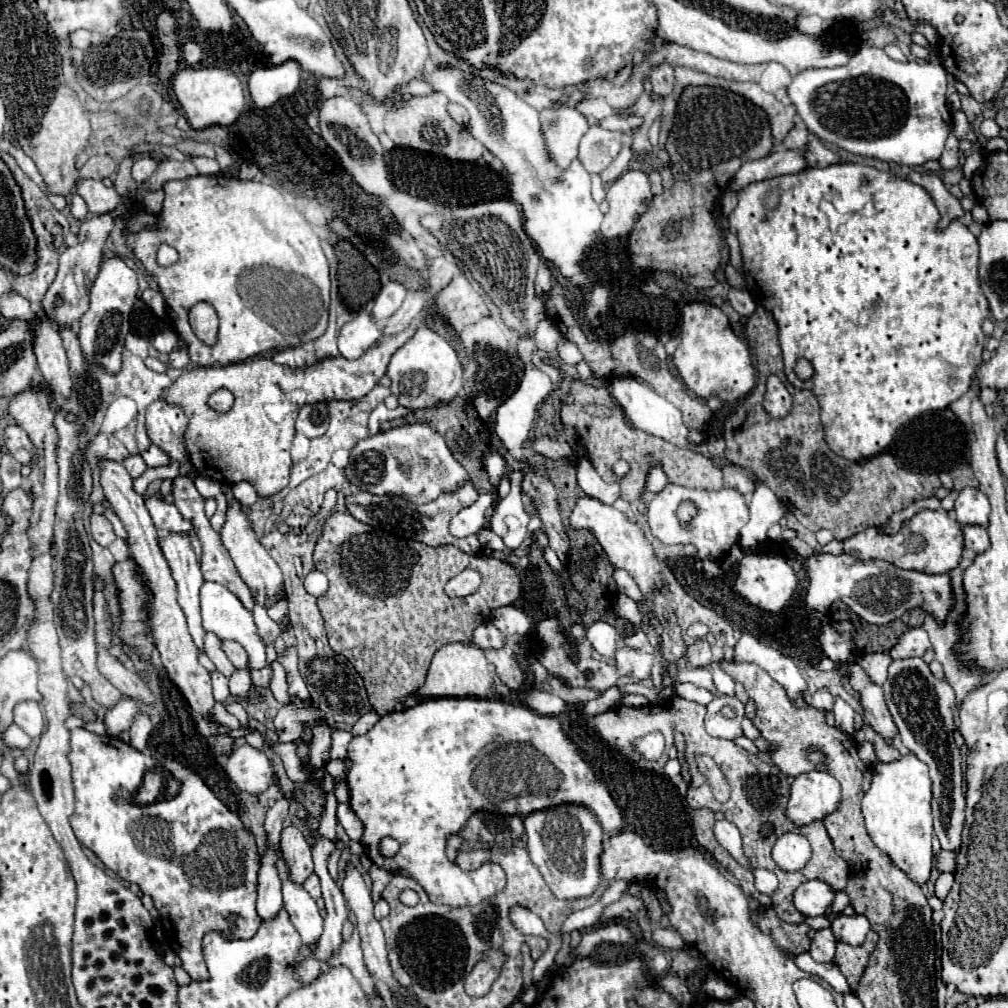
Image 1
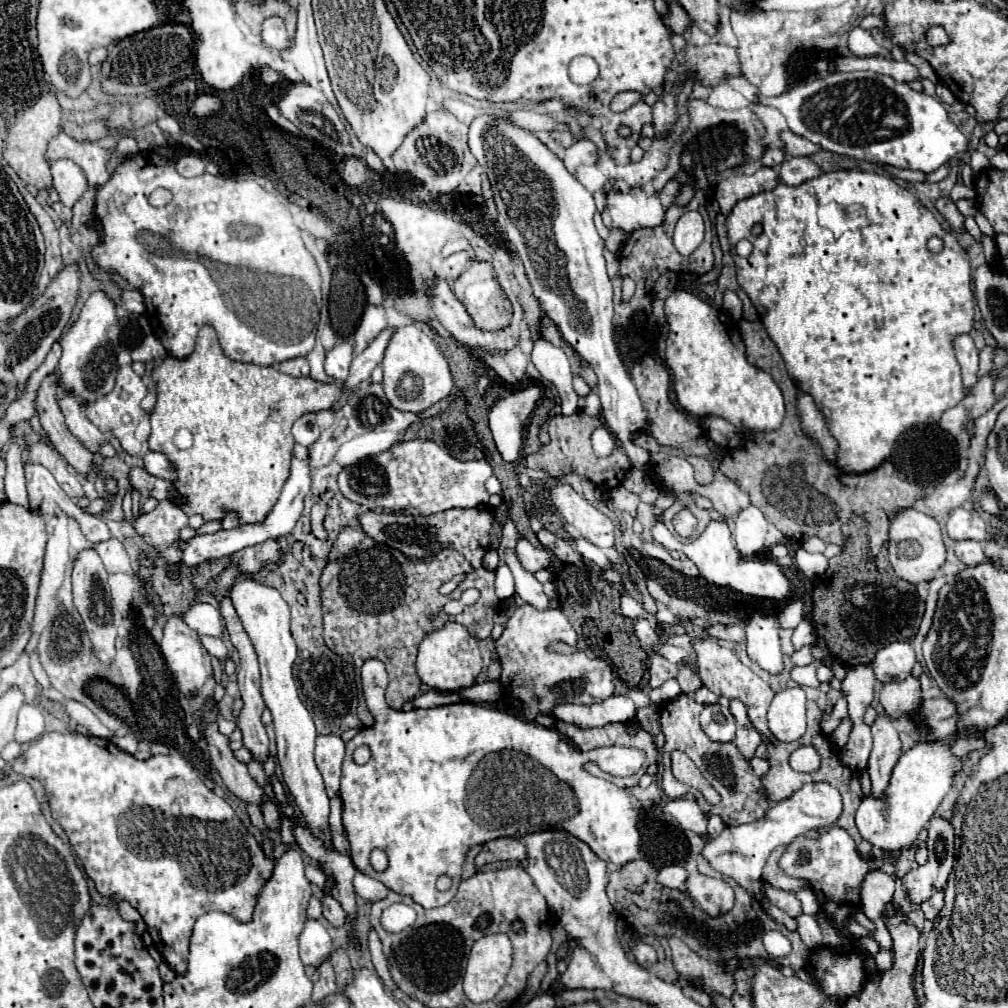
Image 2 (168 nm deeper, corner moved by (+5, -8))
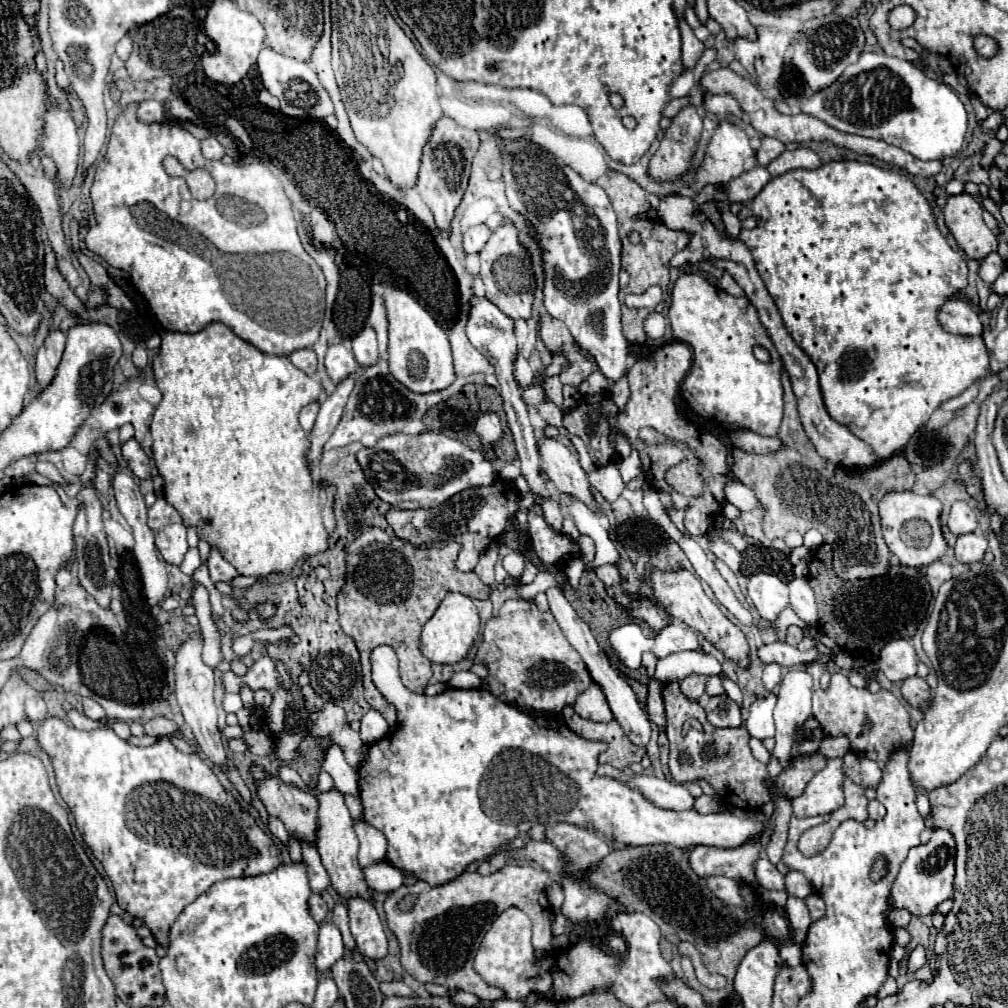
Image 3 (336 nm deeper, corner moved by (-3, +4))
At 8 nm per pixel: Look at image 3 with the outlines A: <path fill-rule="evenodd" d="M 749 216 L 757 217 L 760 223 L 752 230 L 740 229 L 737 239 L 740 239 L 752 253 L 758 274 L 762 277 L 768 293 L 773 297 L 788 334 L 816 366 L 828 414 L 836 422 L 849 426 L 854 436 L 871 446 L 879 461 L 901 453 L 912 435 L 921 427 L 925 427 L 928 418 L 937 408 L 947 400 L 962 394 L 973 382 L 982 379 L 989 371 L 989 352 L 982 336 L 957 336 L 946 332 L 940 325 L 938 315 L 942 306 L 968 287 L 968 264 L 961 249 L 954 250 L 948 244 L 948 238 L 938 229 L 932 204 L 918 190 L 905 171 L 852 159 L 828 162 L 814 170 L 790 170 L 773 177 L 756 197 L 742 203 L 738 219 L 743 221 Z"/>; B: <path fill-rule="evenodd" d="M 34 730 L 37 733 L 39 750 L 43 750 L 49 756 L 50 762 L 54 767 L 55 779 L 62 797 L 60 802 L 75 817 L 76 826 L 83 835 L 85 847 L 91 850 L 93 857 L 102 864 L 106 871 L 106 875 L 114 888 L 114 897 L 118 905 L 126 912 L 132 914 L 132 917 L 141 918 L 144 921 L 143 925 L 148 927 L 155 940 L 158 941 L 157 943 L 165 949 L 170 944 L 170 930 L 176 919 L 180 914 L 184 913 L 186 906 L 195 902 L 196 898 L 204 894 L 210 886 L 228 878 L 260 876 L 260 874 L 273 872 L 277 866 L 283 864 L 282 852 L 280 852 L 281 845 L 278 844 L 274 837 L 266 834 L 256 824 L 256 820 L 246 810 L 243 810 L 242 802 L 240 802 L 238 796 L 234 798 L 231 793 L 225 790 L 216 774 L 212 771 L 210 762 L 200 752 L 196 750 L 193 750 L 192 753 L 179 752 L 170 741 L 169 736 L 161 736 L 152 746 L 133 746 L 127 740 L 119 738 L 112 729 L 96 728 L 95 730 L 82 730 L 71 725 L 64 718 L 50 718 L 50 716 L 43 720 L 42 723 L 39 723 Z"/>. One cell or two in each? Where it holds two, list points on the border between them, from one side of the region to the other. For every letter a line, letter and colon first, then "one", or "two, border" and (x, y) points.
A: one
B: one

